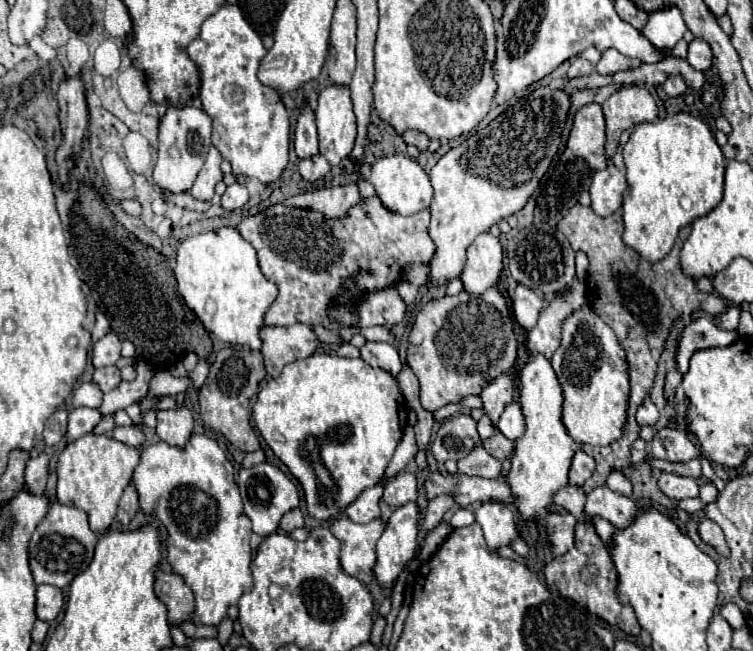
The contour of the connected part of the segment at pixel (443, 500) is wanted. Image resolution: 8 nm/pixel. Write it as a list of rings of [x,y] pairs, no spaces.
[[[445,493],[445,495],[439,495],[439,497],[435,497],[435,499],[429,501],[427,515],[425,515],[425,519],[421,521],[421,527],[419,527],[419,543],[423,543],[425,535],[443,519],[443,513],[445,513],[453,503],[455,503],[453,497],[447,495],[447,493]]]

